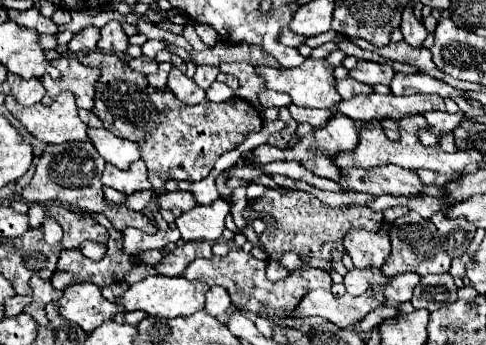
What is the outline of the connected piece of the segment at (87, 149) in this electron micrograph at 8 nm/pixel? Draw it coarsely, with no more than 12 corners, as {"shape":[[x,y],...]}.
{"shape":[[86,143],[48,145],[22,197],[102,213],[116,231],[158,233],[102,193],[106,161]]}

